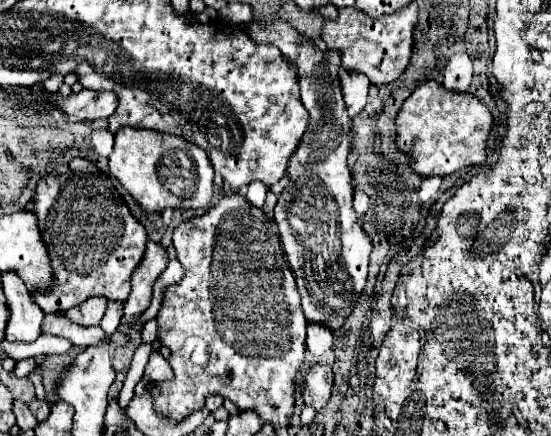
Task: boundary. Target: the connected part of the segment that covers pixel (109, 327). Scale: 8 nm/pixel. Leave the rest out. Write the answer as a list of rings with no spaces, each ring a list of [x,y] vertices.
[[[108,303],[106,315],[104,315],[102,323],[100,323],[100,327],[102,327],[108,335],[112,335],[112,331],[118,329],[120,319],[122,319],[122,307],[124,307],[124,303]]]

